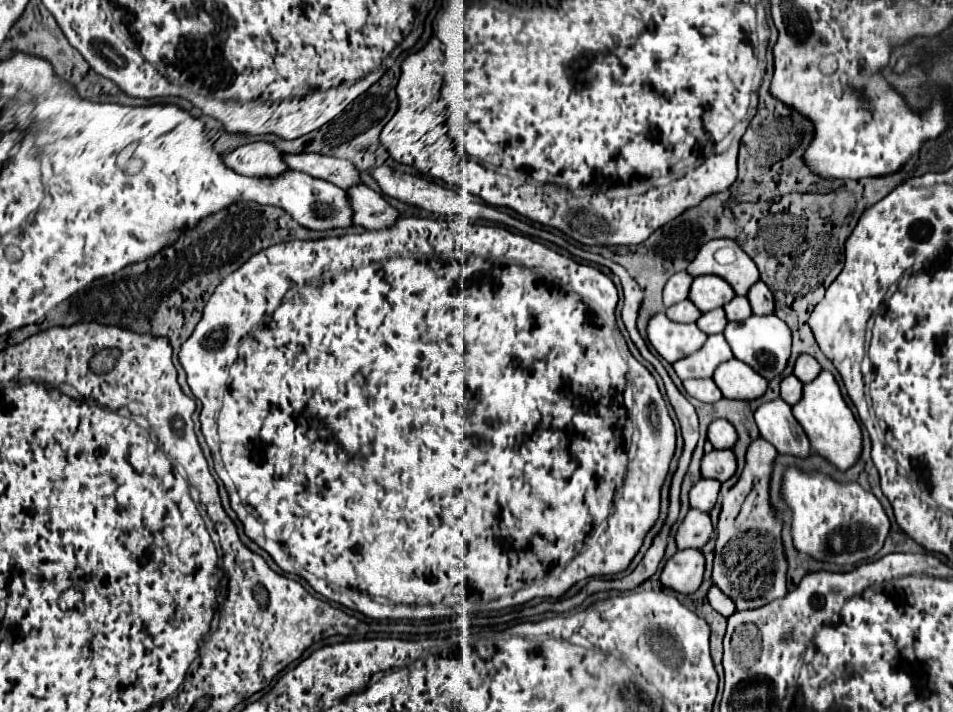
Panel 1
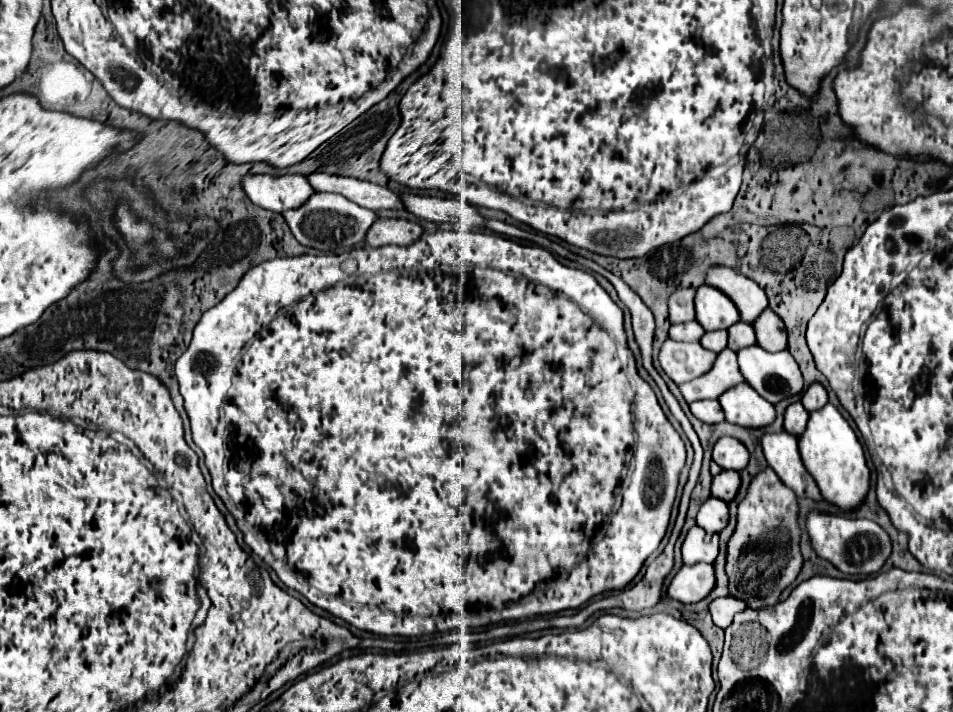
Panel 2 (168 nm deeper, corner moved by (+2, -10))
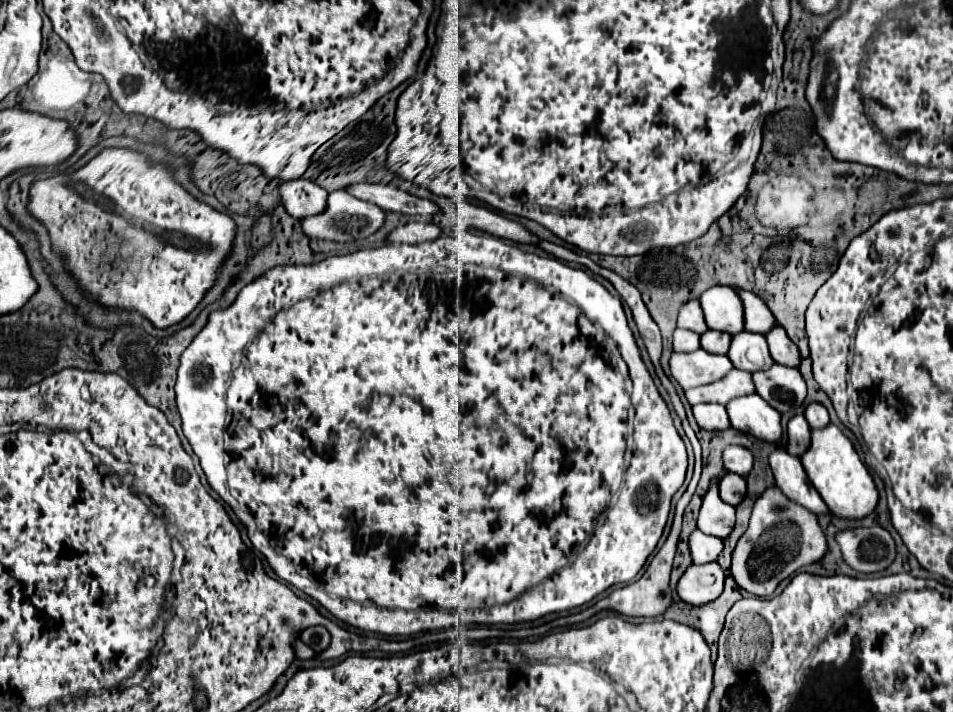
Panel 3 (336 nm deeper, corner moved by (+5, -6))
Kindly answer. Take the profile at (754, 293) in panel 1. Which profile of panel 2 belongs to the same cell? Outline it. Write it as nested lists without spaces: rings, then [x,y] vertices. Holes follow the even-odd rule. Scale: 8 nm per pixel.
[[[766,308],[766,310],[760,314],[760,318],[754,322],[754,330],[756,330],[758,344],[760,344],[766,352],[782,352],[782,350],[788,348],[784,322],[782,322],[780,316],[776,316],[770,308]]]

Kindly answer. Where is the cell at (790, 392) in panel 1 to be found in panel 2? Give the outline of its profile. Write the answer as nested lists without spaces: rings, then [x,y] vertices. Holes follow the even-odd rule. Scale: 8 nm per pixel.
[[[794,402],[786,408],[786,416],[784,416],[784,428],[788,430],[788,434],[792,436],[800,436],[804,432],[804,426],[808,422],[808,412],[800,402]]]

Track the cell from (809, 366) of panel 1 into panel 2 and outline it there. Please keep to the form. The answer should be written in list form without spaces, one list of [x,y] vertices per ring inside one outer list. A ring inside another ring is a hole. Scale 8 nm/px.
[[[814,384],[812,388],[808,388],[802,396],[802,406],[808,410],[808,412],[814,412],[818,410],[820,406],[824,406],[828,402],[828,394],[826,390],[820,386],[820,384]]]

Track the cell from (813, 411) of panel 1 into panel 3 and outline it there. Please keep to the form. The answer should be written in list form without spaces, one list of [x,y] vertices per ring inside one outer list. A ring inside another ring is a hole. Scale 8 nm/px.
[[[829,422],[825,428],[811,430],[811,444],[801,456],[803,468],[811,484],[817,488],[819,496],[825,500],[829,510],[839,518],[865,518],[877,506],[879,494],[875,482],[861,462],[857,450],[853,448],[851,440],[833,424]]]

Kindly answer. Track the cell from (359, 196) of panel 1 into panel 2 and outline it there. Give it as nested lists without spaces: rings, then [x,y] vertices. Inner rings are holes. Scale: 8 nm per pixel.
[[[376,220],[376,224],[372,224],[366,234],[366,244],[372,248],[386,244],[408,246],[410,242],[416,242],[422,234],[422,226],[408,220]]]

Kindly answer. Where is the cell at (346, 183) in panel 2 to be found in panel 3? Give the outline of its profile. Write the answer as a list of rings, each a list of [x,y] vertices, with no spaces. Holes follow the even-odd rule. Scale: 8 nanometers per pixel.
[[[351,184],[345,188],[345,192],[353,194],[355,198],[361,198],[365,202],[373,202],[375,206],[379,206],[385,212],[401,212],[401,214],[435,214],[439,212],[437,204],[433,204],[431,200],[423,200],[417,198],[409,192],[403,192],[395,186],[389,184]]]

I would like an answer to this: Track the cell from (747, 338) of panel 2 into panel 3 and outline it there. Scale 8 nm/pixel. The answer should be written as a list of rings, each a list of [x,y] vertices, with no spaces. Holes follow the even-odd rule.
[[[747,330],[733,334],[727,356],[735,368],[747,372],[765,370],[769,368],[769,364],[773,364],[773,358],[769,356],[769,348],[765,344],[765,336]]]

